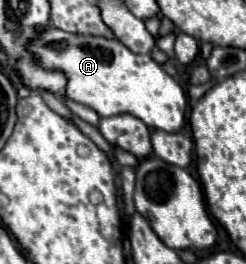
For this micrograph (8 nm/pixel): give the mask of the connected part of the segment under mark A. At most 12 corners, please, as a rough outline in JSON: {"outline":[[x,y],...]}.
{"outline":[[38,32],[30,54],[66,96],[178,132],[186,94],[112,38]]}

